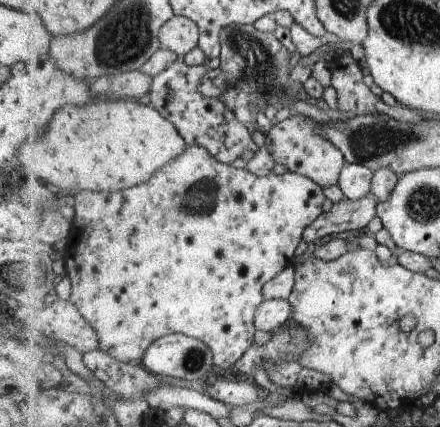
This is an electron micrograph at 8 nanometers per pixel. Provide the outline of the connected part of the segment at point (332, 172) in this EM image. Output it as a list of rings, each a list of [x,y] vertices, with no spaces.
[[[292,113],[288,119],[273,124],[267,134],[267,144],[277,164],[284,165],[289,171],[309,177],[325,189],[339,184],[339,177],[347,162],[341,150],[321,135],[323,124],[301,113],[299,115]]]

